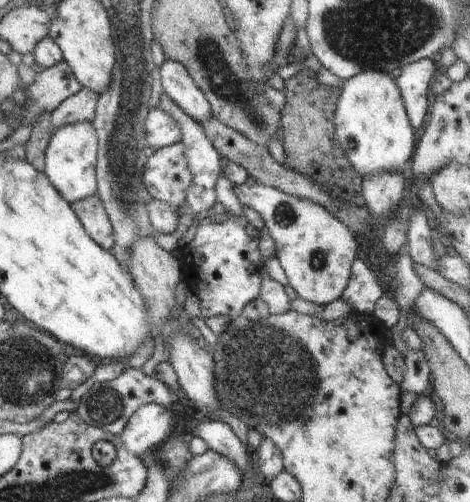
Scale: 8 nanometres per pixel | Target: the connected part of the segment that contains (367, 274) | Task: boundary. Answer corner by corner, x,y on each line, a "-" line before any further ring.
359,258
350,267
350,278
340,297
346,305
361,315
369,316
374,312
377,300
384,294
385,285
381,275
371,271
371,267

